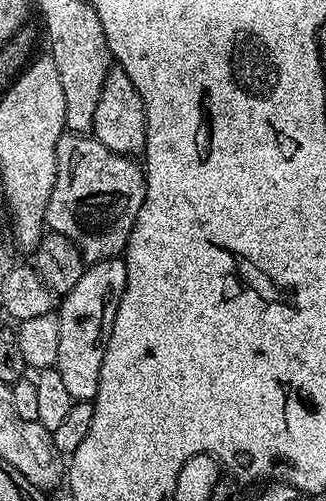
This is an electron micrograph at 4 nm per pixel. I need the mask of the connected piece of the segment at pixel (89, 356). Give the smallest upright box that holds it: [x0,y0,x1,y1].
[55,259,126,401]

